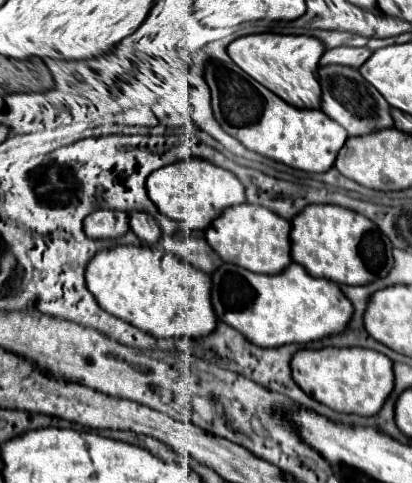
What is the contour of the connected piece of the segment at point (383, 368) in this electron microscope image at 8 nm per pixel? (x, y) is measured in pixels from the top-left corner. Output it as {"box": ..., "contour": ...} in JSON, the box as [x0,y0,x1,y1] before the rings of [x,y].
{"box":[292,347,394,417],"contour":[[[324,347],[298,351],[292,359],[292,377],[298,387],[306,391],[306,395],[324,403],[326,407],[338,413],[354,413],[364,417],[376,415],[394,389],[392,361],[382,353],[362,347]]]}

